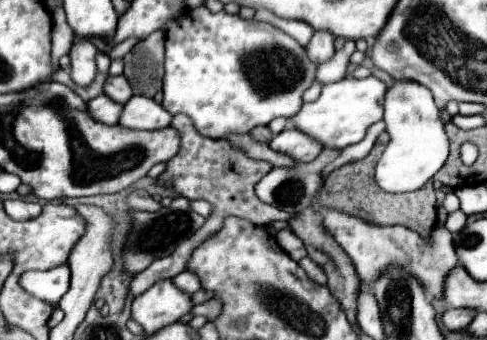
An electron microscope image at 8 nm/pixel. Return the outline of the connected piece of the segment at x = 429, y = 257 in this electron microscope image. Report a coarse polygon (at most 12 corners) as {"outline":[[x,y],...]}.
{"outline":[[327,209],[323,227],[375,283],[395,263],[441,299],[457,265],[453,235],[419,239],[403,225],[373,225]]}

